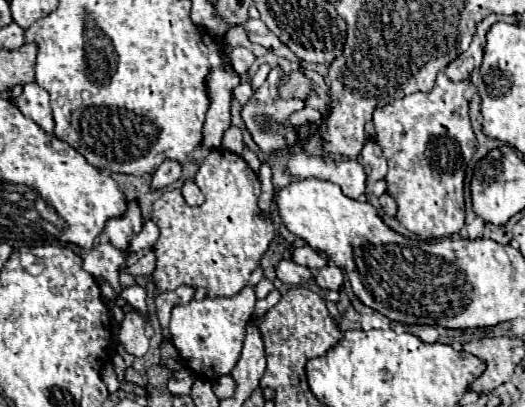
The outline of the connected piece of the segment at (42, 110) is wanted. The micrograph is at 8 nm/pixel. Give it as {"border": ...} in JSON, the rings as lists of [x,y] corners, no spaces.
{"border":[[[27,83],[23,85],[23,93],[17,97],[17,107],[19,111],[33,119],[45,133],[53,133],[53,115],[49,107],[49,93],[39,87],[37,83]]]}

